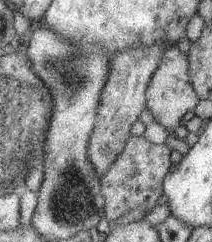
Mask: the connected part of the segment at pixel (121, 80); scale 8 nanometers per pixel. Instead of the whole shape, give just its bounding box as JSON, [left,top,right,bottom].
[89,44,165,178]

